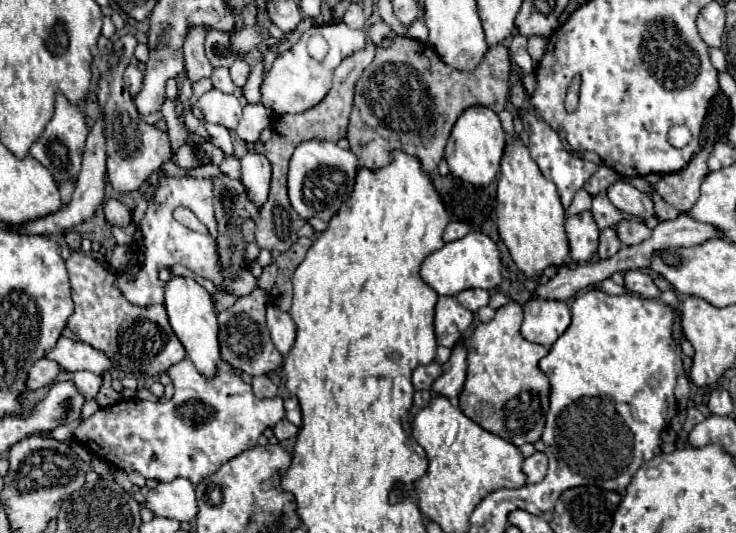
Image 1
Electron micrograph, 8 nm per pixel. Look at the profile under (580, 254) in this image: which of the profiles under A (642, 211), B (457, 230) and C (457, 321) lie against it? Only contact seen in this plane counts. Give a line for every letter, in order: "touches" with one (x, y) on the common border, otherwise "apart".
A: apart
B: apart
C: apart

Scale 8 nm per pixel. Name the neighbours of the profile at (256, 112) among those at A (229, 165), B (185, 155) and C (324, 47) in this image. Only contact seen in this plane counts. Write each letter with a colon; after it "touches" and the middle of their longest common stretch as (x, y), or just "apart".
A: apart
B: apart
C: touches (268, 108)

